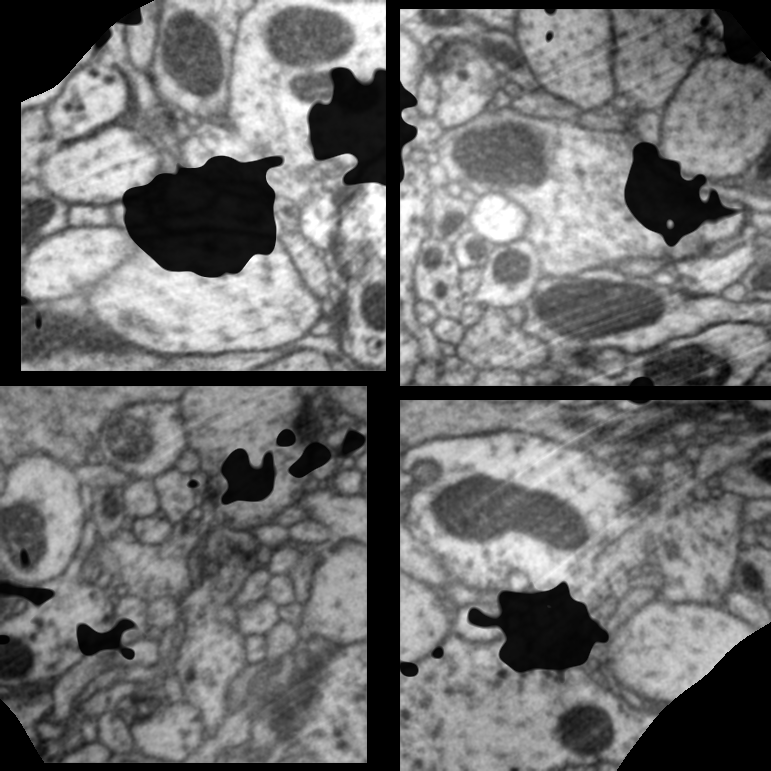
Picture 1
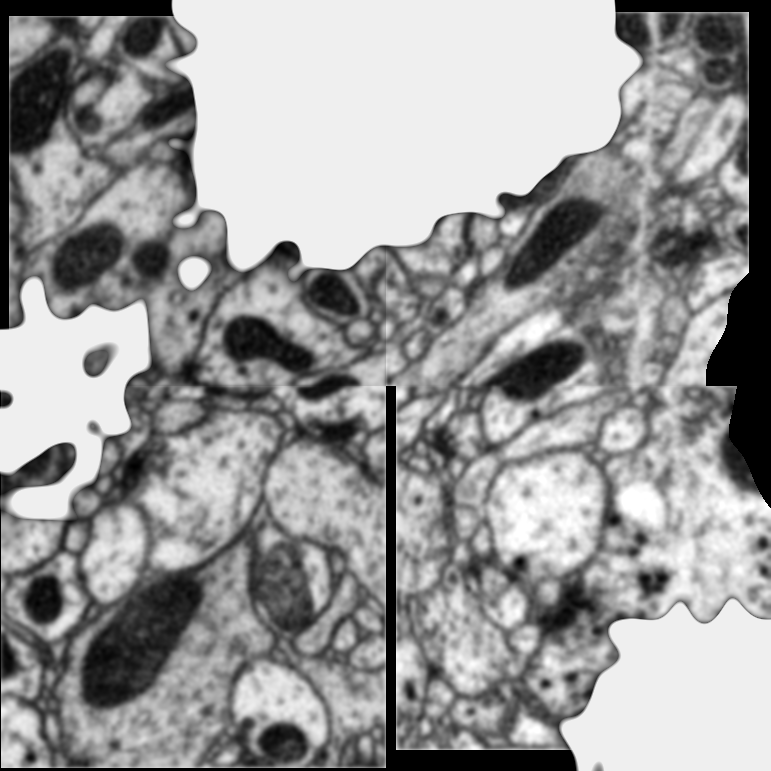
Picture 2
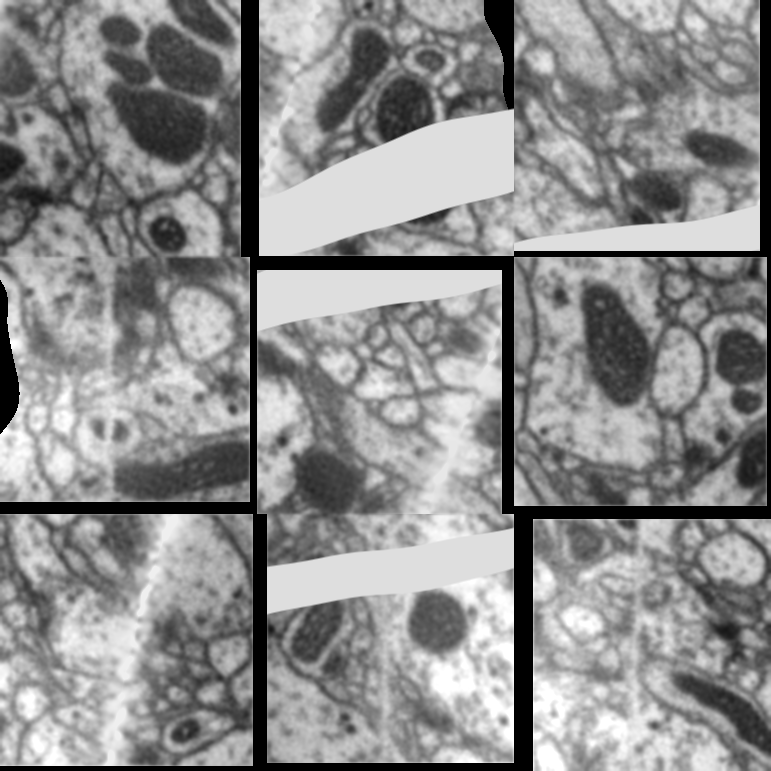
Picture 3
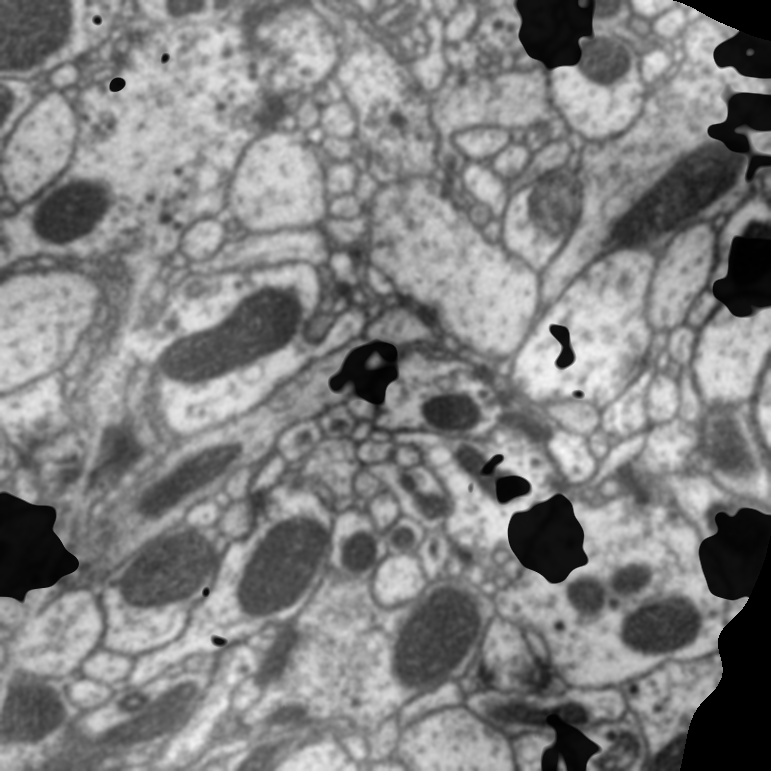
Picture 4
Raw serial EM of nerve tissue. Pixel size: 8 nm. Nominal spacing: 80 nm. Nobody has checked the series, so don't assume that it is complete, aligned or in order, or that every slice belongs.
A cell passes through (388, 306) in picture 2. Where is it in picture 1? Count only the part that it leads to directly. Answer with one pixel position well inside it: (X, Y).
(494, 341)

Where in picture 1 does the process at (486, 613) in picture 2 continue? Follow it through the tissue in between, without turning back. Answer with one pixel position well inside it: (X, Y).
(259, 617)

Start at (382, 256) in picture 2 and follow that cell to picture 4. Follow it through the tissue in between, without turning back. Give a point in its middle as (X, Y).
(383, 510)

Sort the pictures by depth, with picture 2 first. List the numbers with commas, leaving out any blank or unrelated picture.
2, 4, 1, 3

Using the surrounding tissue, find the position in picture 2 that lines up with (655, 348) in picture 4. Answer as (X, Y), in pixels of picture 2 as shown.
(113, 497)

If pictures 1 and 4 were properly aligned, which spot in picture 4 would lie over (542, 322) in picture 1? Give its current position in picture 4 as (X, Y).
(307, 515)

